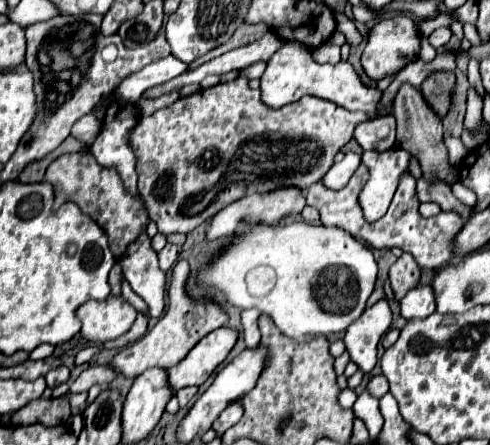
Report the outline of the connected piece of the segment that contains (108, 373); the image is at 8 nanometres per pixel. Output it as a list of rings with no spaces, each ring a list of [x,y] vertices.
[[[91,365],[89,369],[85,369],[73,383],[71,383],[71,393],[81,393],[81,391],[89,391],[95,383],[99,385],[109,385],[113,379],[117,377],[117,373],[109,367],[109,365]]]

